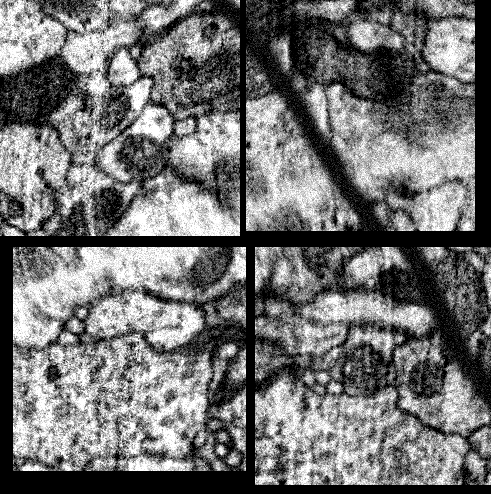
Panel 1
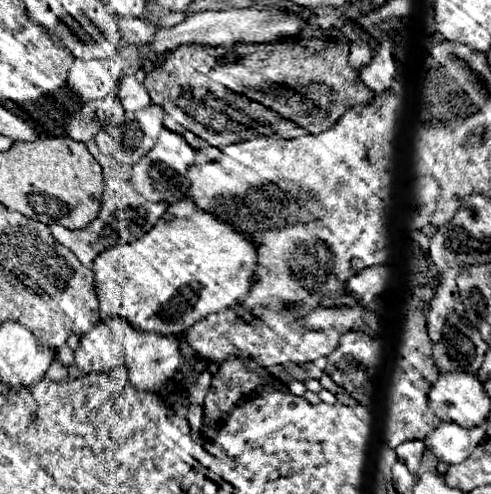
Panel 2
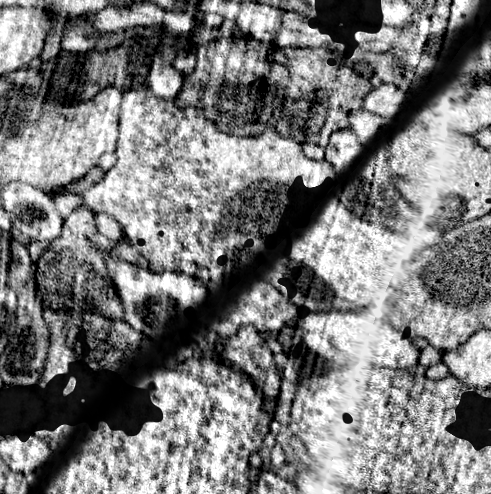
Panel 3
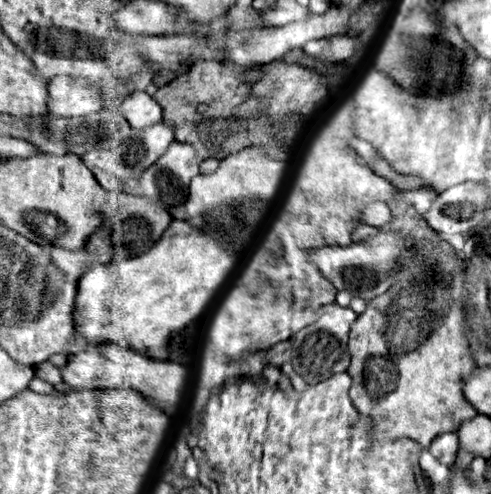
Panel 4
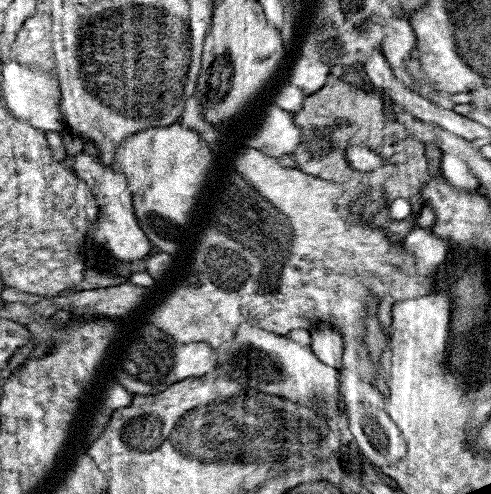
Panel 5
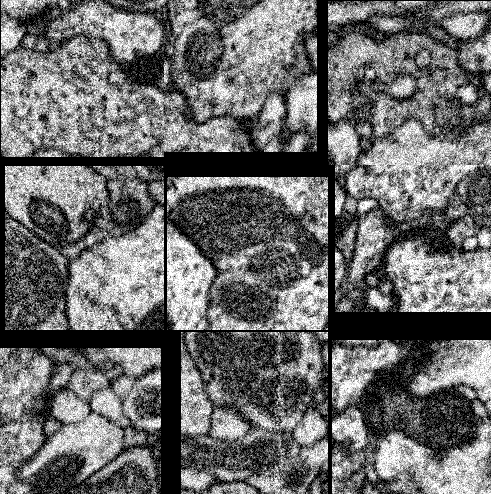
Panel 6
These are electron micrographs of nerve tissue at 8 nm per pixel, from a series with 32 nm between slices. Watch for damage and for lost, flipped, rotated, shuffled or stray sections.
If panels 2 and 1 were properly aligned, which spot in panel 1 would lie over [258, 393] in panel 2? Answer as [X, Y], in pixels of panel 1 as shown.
[274, 384]

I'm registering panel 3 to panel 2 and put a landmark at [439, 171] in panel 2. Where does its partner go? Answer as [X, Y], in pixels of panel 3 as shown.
[6, 179]

